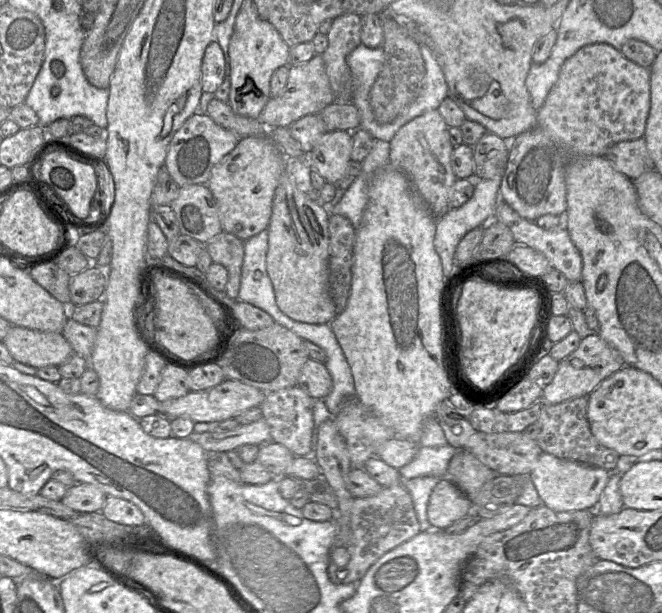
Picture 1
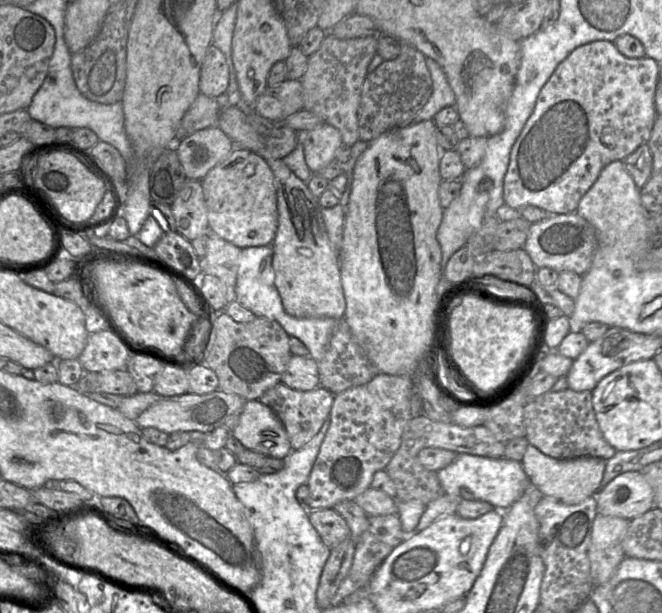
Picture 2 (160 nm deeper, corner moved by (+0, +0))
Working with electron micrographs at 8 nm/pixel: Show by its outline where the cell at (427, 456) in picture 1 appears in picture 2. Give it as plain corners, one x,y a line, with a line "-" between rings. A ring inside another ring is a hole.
459,453
451,464
436,473
444,493
460,497
461,490
467,489
472,492
474,501
489,502
501,511
507,510
520,499
530,484
521,462
504,457
494,459

